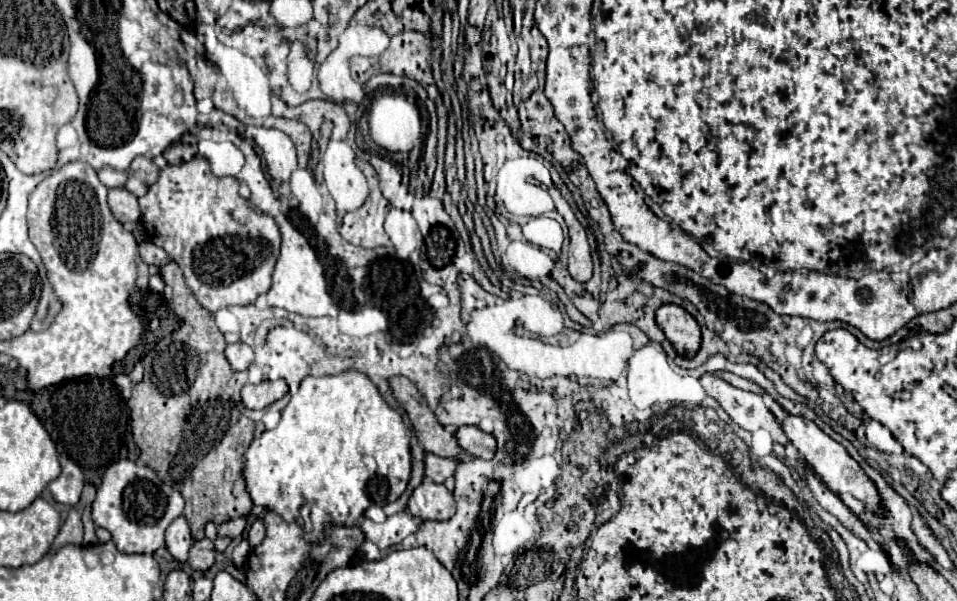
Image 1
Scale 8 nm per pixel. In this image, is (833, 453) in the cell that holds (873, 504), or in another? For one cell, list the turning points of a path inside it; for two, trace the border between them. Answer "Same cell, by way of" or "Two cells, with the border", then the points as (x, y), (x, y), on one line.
Same cell, by way of (870, 495), (846, 487)

